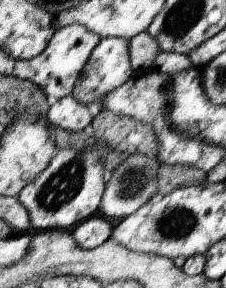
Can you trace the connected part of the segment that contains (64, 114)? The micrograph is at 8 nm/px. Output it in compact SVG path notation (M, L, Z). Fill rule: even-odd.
M72 94L59 100L53 100L47 113L50 121L57 132L62 129L67 133L82 131L93 123L95 111L86 105L82 105Z

